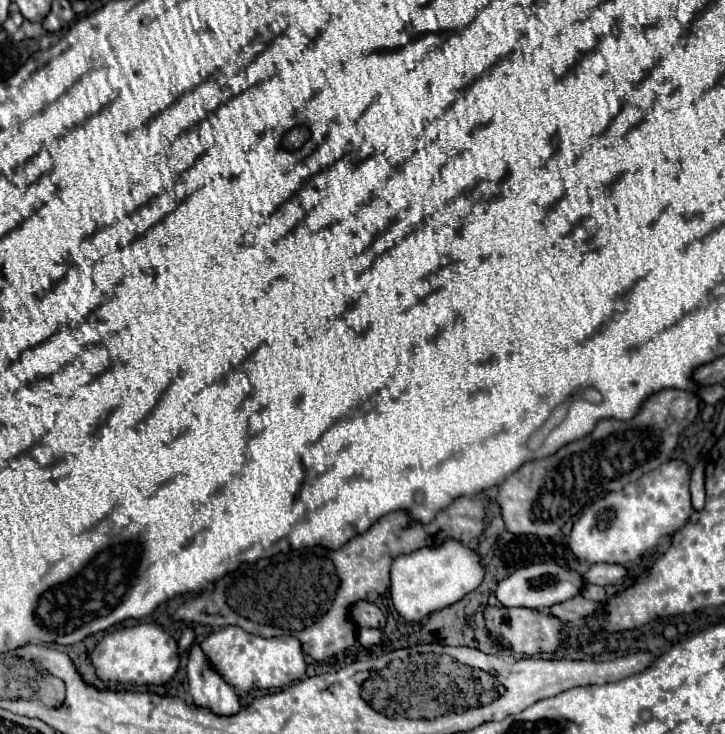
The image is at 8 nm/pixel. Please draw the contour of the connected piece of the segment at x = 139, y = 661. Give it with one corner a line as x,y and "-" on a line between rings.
143,622
137,626
109,632
93,650
91,662
97,668
99,678
125,682
125,684
163,684
173,678
179,668
177,640
157,622

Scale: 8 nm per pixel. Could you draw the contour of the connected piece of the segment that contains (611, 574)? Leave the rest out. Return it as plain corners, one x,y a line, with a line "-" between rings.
593,564
585,574
583,580
599,586
609,586
609,584
621,584
625,578
625,568
617,564

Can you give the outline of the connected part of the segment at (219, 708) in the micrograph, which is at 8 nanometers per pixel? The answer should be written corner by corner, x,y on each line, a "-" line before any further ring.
193,644
189,650
187,662
189,692
197,706
211,708
215,714
235,714
241,708
239,696
231,684
227,684
219,670
211,666
205,652
199,644

